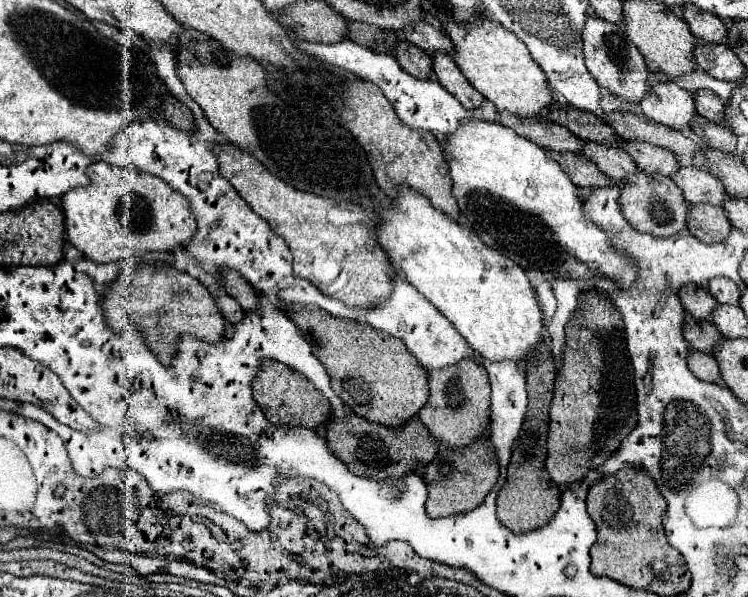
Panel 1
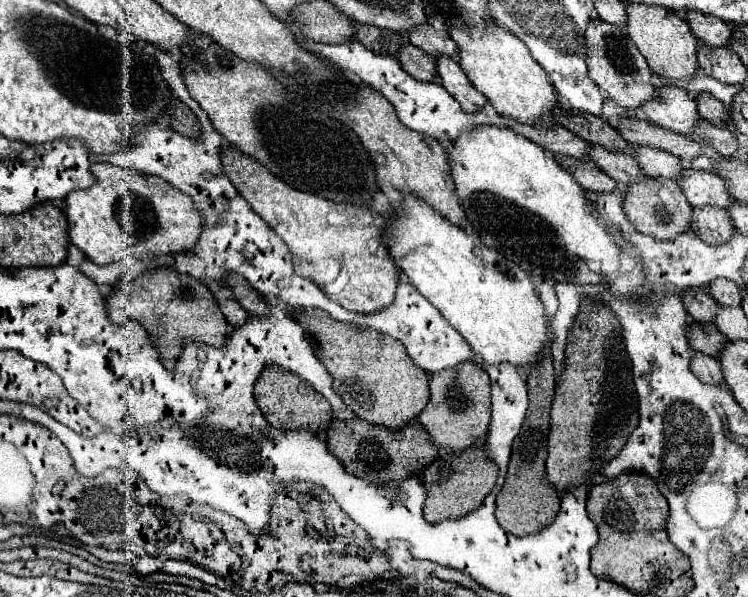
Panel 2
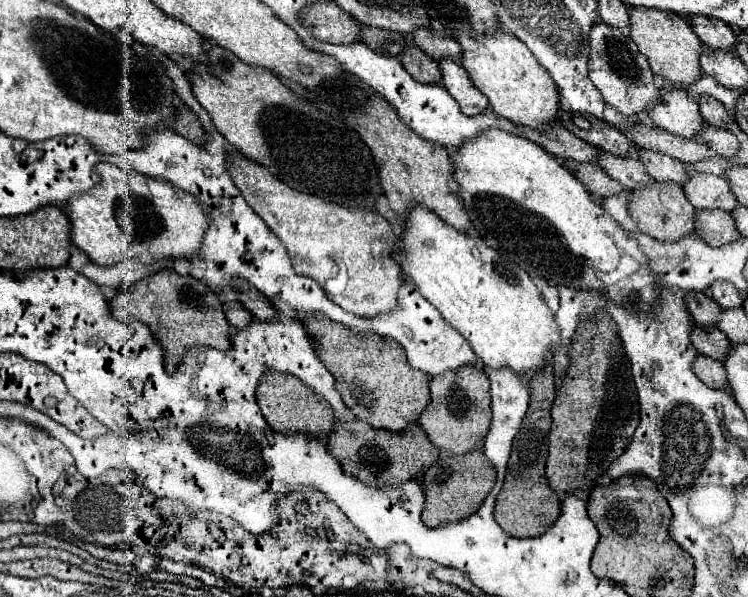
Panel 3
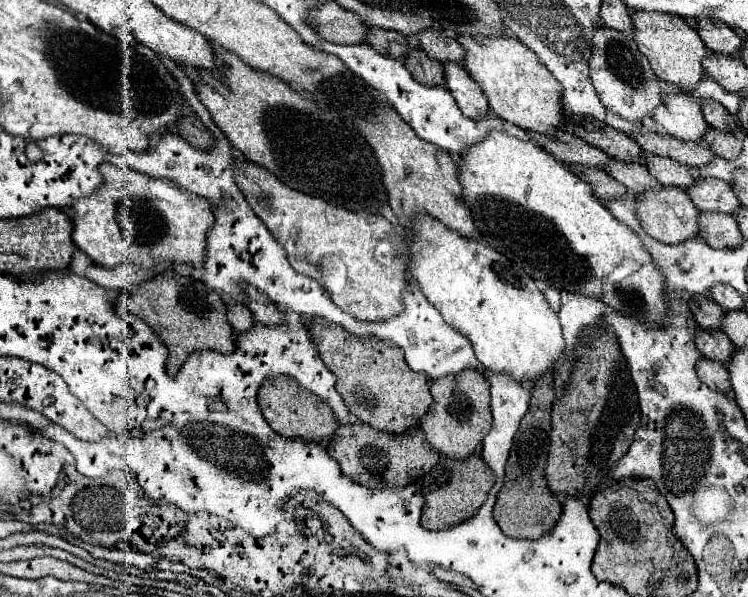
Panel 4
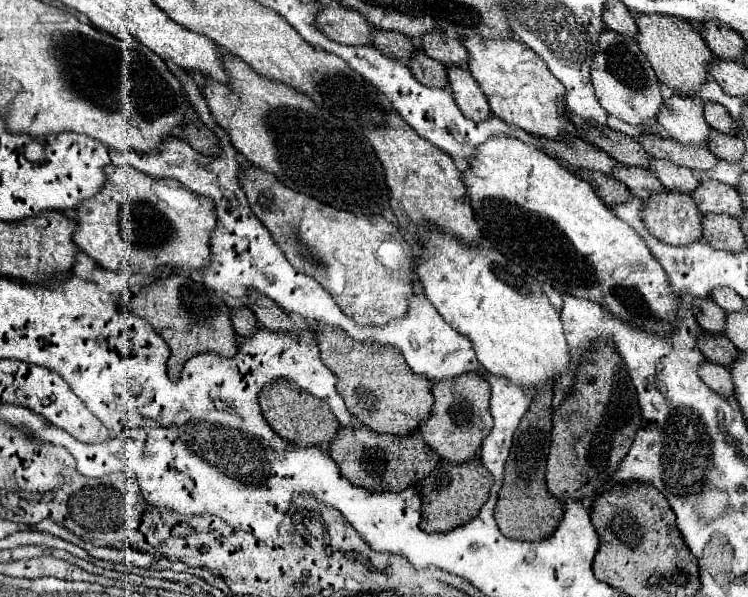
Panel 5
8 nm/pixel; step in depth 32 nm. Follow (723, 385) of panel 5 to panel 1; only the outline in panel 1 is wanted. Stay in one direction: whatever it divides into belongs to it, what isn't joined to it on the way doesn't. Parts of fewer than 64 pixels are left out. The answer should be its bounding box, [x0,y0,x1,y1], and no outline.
[688,350,720,382]

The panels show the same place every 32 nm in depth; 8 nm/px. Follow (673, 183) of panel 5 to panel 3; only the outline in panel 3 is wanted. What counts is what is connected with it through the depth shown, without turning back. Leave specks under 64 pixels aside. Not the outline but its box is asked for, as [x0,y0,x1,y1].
[638,150,688,182]

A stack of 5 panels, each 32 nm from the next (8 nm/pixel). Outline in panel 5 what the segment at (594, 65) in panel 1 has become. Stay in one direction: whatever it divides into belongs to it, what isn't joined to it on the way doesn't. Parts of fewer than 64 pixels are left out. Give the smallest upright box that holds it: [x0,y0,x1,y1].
[592,28,662,126]

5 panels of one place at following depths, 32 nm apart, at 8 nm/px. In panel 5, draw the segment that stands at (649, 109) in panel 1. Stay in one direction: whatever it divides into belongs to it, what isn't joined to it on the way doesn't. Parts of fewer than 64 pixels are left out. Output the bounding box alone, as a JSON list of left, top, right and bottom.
[656,94,710,144]

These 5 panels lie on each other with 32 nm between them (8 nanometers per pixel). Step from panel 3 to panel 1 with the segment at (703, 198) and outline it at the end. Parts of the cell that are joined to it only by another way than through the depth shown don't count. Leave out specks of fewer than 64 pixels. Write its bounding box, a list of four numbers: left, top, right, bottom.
[672,164,726,206]

